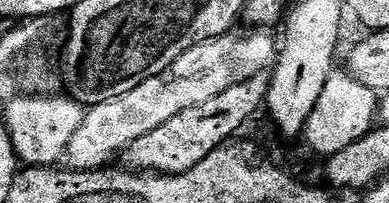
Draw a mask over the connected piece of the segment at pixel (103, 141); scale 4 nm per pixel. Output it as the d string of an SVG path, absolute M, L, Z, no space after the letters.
M258 28L247 38L241 38L238 32L231 32L219 38L204 40L204 44L196 44L196 48L188 48L184 56L180 56L160 76L145 78L132 92L124 92L124 96L112 96L112 100L89 107L82 115L80 128L76 128L76 136L72 136L68 158L71 158L73 169L97 170L105 167L114 157L121 155L140 136L148 136L148 132L160 128L172 116L192 108L196 104L204 104L204 100L212 100L212 96L220 96L232 84L244 84L257 74L267 73L276 62L276 42L273 33Z

